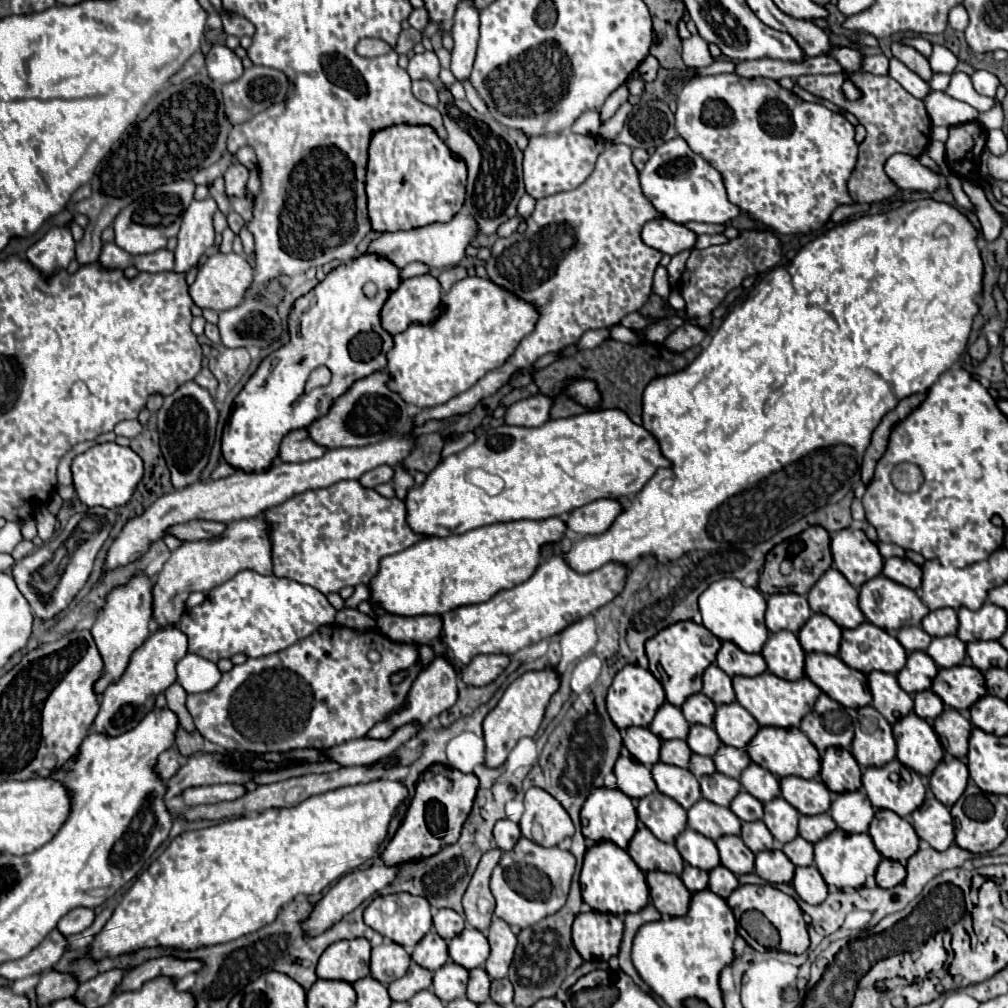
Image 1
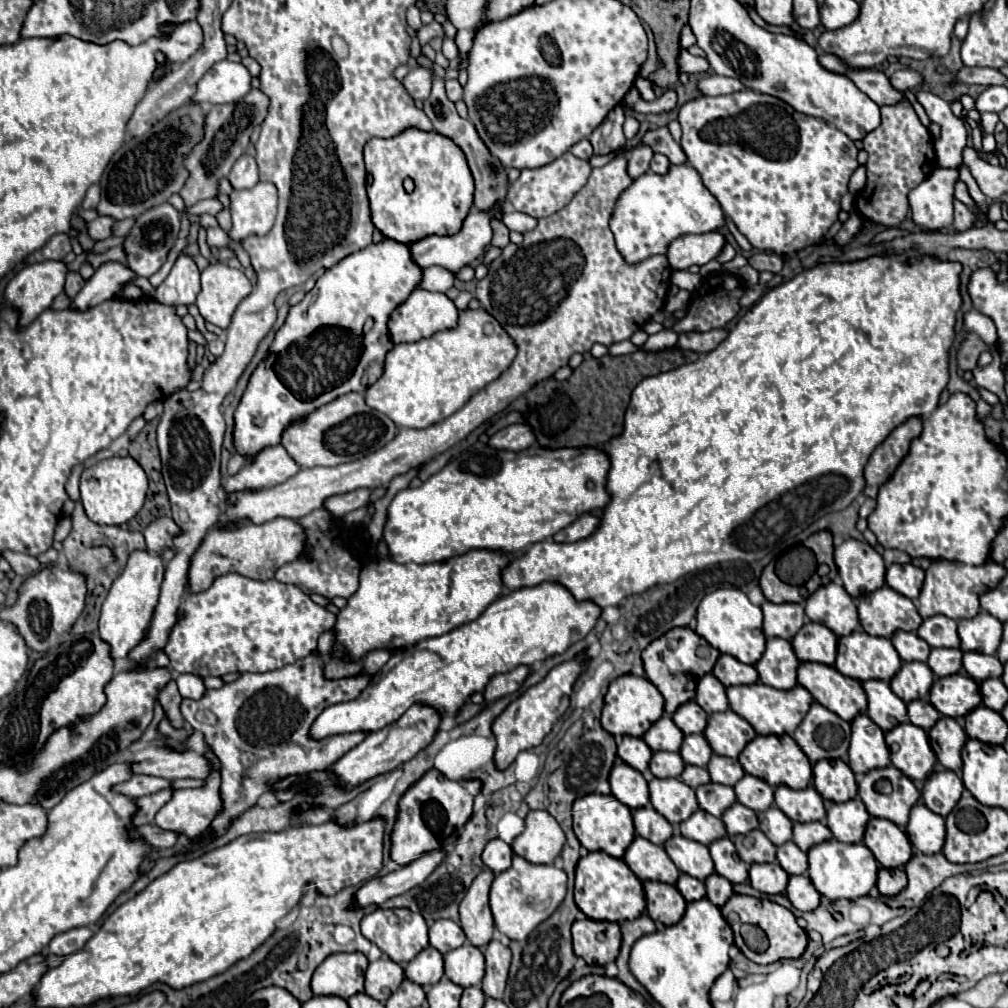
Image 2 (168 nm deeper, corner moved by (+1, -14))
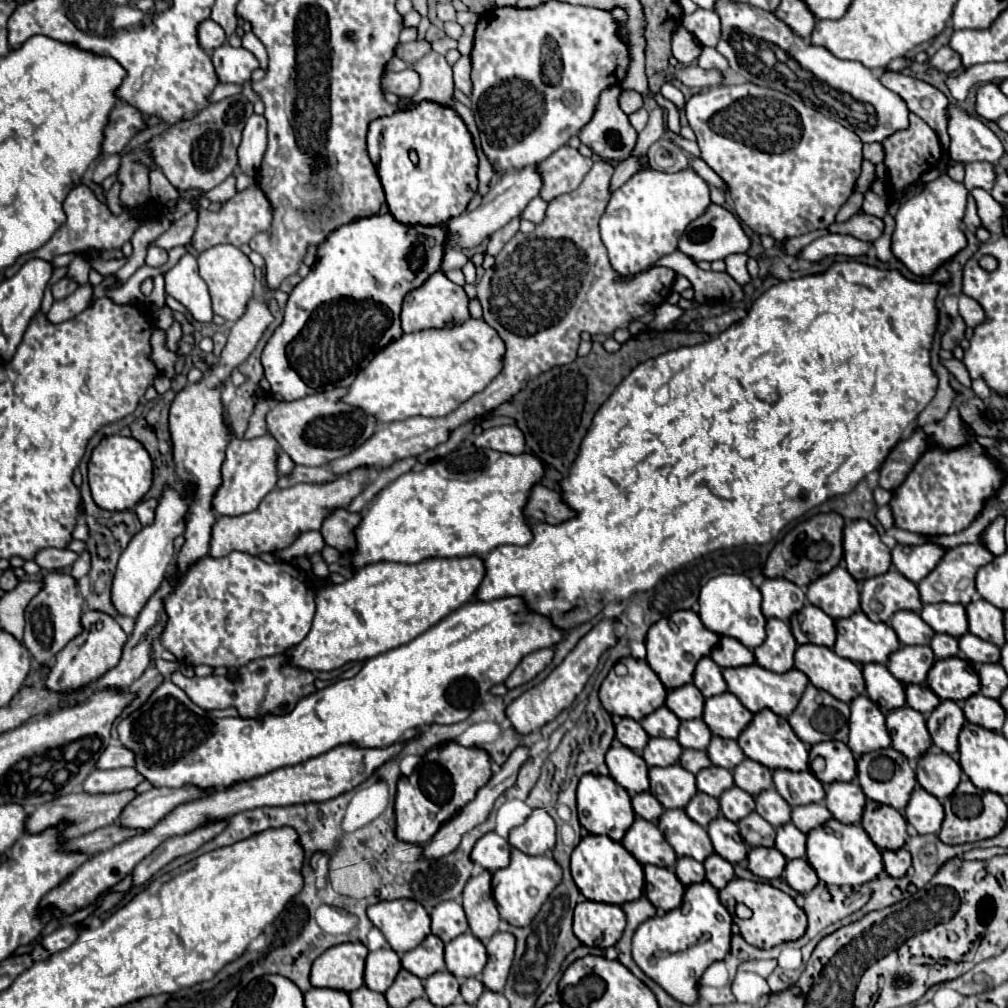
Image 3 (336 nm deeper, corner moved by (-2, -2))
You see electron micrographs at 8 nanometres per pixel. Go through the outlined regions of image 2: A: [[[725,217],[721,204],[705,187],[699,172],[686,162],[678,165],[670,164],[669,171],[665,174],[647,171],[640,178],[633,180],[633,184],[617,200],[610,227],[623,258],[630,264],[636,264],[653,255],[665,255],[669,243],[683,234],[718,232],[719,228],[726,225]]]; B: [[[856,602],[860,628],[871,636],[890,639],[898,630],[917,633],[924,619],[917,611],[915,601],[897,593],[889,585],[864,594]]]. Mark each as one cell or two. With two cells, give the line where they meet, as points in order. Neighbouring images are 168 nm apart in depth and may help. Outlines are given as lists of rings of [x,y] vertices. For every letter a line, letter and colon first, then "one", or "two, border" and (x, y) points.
A: one
B: one

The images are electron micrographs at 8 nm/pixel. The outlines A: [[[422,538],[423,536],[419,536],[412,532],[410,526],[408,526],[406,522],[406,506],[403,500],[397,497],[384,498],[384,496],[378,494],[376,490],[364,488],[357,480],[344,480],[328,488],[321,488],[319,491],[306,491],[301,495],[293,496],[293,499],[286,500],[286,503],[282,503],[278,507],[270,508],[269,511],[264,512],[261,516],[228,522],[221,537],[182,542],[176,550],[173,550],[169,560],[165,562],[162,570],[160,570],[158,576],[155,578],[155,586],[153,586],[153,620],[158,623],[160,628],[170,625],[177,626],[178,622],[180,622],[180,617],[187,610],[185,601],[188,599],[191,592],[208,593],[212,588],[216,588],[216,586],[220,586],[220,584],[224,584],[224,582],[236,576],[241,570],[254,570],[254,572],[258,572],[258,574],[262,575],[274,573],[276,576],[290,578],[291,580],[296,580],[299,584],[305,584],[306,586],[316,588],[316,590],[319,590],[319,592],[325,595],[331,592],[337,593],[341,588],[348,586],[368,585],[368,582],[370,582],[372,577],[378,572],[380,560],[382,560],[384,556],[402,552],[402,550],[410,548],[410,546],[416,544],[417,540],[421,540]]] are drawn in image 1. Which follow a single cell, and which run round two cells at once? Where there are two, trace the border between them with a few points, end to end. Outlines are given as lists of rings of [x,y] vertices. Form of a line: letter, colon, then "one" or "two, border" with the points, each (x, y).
A: two, border (263, 515), (269, 524), (271, 540), (270, 559), (273, 572)

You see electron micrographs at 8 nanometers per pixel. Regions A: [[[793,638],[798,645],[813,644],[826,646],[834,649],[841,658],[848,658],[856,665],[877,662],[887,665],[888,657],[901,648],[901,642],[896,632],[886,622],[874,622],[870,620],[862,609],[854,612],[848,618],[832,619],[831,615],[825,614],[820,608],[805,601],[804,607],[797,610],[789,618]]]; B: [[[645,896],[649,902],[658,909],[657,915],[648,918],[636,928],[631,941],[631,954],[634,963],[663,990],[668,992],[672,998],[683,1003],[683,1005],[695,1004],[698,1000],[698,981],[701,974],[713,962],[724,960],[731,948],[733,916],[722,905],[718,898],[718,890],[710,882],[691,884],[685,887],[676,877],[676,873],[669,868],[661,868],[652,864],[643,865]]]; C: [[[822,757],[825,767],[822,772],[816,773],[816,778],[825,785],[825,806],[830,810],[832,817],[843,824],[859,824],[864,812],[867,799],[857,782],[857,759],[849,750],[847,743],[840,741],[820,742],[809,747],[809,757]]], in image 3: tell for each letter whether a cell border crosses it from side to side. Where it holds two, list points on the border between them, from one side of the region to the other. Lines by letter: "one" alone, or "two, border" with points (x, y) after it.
A: two, border (835, 619), (835, 641), (833, 648)
B: two, border (686, 887), (681, 897), (681, 902), (676, 907), (658, 912)
C: two, border (856, 779), (832, 781), (825, 785)

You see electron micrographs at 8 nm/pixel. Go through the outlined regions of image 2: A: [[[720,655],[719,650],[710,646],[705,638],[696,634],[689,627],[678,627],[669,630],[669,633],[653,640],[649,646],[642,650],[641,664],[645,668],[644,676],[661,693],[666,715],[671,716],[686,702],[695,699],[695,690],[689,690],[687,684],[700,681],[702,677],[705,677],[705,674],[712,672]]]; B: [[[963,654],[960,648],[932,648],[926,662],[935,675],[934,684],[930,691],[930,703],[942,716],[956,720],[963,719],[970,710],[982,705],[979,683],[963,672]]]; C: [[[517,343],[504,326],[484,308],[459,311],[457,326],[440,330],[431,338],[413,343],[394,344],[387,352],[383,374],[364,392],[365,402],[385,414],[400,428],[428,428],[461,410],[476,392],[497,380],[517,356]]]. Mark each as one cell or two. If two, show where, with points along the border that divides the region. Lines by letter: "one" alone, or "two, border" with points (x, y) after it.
A: one
B: two, border (962, 672), (948, 675), (935, 677)
C: one

